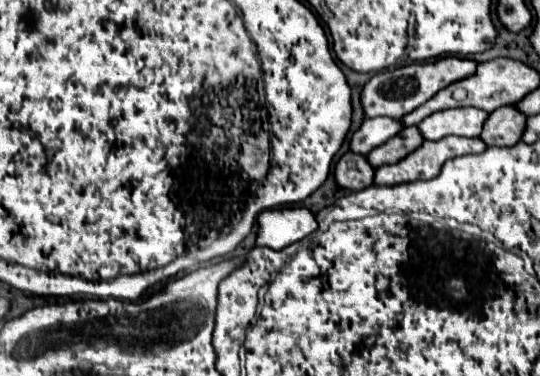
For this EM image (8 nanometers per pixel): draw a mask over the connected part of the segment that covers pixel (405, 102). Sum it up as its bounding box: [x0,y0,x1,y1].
[362,56,478,118]

